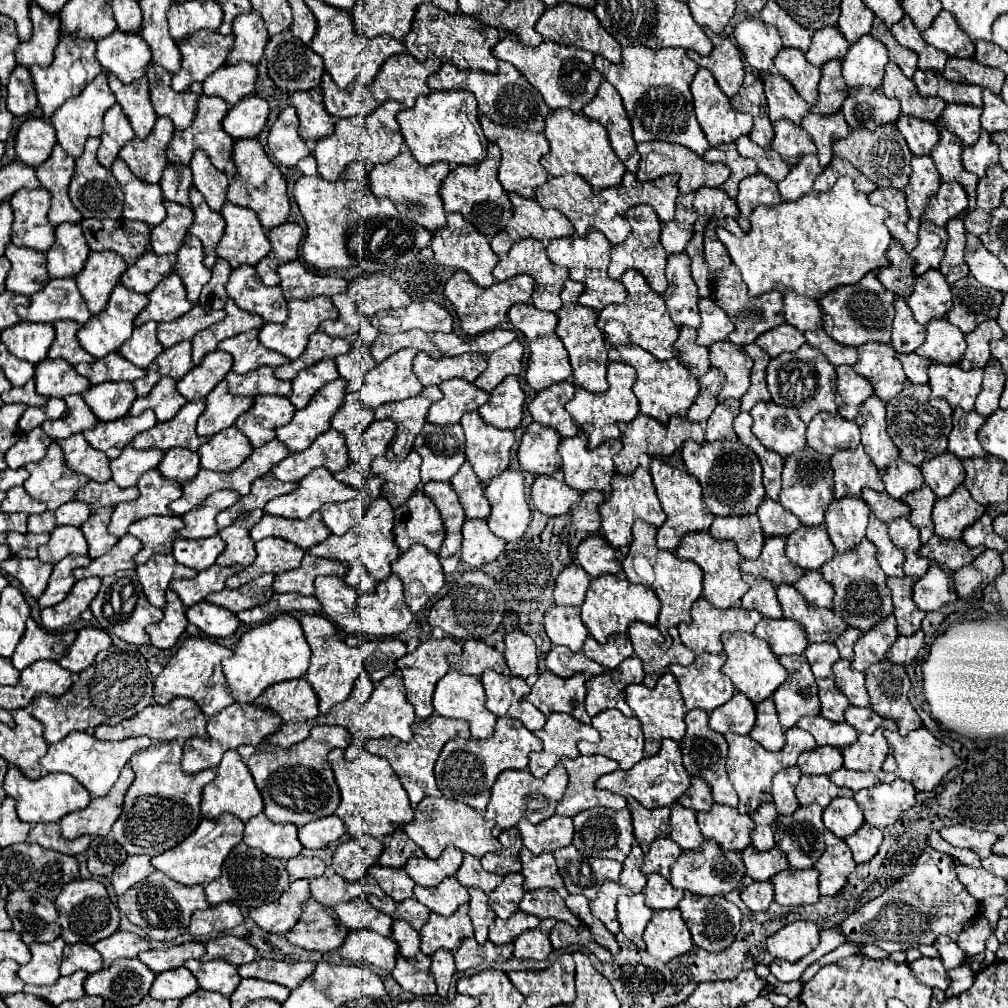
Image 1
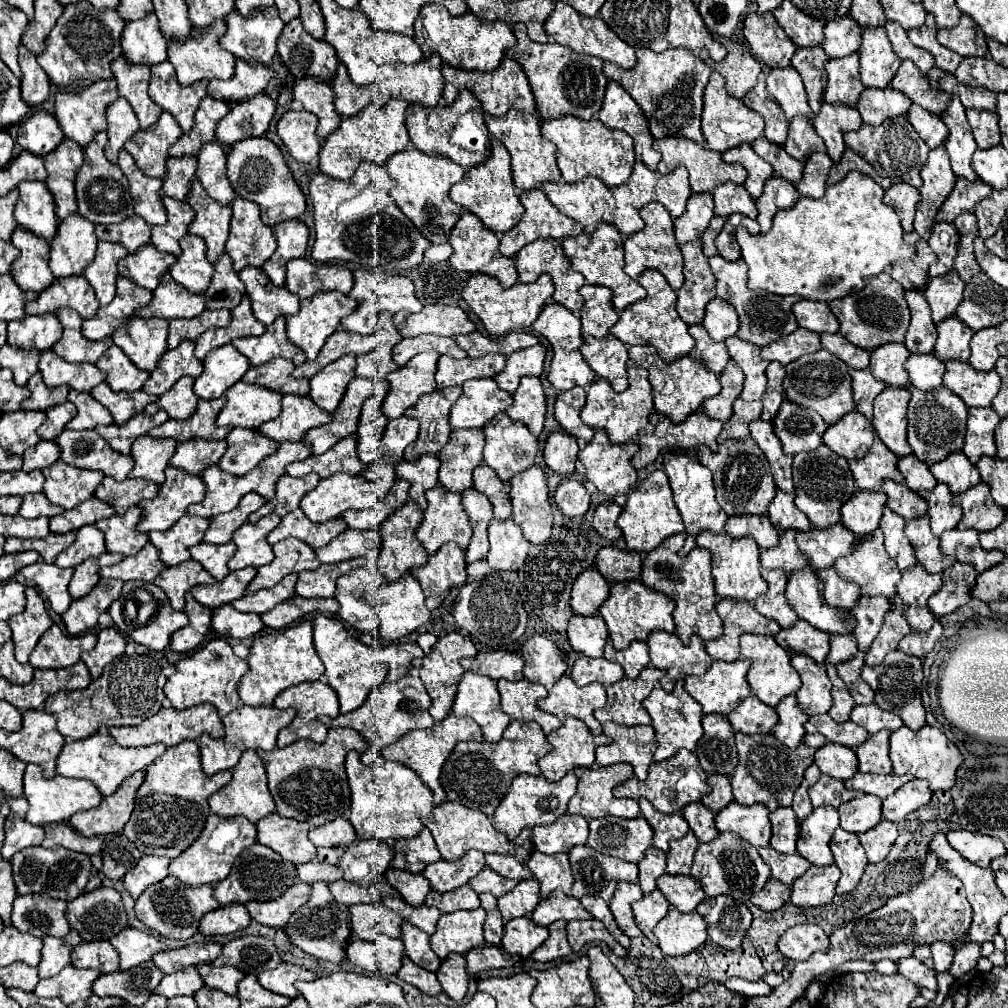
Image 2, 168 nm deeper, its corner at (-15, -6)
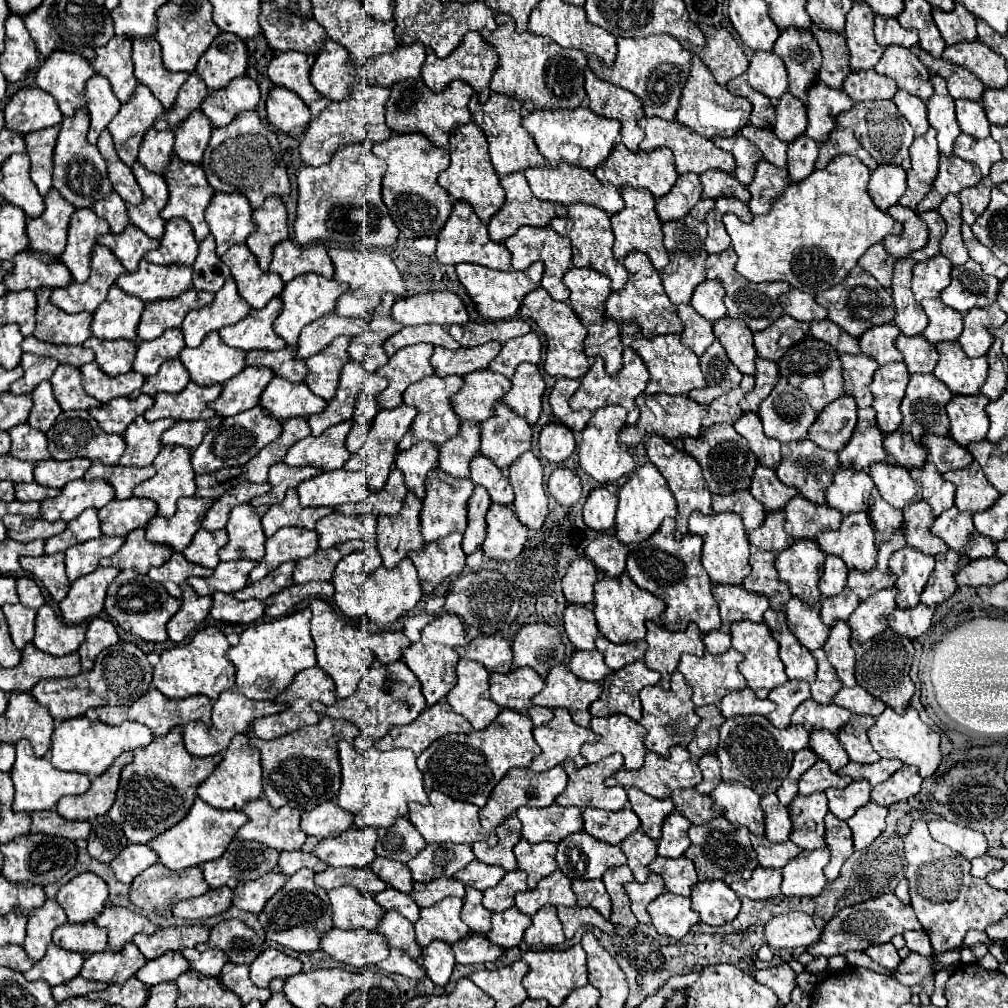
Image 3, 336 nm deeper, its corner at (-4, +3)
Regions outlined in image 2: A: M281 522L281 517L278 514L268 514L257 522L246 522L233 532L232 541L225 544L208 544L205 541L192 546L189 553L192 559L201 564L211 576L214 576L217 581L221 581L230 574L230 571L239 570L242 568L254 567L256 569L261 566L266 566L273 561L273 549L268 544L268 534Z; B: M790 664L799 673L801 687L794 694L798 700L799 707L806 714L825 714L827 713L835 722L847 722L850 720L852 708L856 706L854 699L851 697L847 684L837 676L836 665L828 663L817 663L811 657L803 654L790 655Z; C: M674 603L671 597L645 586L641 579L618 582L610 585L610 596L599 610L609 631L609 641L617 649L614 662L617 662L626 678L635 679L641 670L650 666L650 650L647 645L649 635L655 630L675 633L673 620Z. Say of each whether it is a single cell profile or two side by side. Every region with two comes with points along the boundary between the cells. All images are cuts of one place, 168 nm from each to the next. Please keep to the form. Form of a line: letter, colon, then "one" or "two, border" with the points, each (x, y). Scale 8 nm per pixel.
A: two, border (231, 541), (236, 549), (227, 563), (227, 567), (230, 570)
B: two, border (824, 664), (828, 680), (831, 683), (832, 700), (830, 707), (825, 712)
C: two, border (646, 643), (634, 640), (626, 647), (617, 650)

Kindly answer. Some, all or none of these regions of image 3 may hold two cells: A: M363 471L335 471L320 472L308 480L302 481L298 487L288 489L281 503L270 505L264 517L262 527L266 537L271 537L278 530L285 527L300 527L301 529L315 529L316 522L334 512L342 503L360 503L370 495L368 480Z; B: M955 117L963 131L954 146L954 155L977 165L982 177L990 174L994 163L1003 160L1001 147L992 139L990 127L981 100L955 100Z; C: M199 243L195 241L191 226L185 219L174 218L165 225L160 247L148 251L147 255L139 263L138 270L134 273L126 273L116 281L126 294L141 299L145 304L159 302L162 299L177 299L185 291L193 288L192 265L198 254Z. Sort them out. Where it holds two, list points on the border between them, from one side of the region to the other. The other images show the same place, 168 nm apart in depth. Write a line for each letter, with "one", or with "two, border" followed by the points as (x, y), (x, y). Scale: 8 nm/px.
A: two, border (295, 488), (298, 502), (302, 506), (332, 506), (334, 508)
B: two, border (963, 132), (970, 134), (974, 138), (990, 136)
C: two, border (143, 259), (153, 264), (190, 266)

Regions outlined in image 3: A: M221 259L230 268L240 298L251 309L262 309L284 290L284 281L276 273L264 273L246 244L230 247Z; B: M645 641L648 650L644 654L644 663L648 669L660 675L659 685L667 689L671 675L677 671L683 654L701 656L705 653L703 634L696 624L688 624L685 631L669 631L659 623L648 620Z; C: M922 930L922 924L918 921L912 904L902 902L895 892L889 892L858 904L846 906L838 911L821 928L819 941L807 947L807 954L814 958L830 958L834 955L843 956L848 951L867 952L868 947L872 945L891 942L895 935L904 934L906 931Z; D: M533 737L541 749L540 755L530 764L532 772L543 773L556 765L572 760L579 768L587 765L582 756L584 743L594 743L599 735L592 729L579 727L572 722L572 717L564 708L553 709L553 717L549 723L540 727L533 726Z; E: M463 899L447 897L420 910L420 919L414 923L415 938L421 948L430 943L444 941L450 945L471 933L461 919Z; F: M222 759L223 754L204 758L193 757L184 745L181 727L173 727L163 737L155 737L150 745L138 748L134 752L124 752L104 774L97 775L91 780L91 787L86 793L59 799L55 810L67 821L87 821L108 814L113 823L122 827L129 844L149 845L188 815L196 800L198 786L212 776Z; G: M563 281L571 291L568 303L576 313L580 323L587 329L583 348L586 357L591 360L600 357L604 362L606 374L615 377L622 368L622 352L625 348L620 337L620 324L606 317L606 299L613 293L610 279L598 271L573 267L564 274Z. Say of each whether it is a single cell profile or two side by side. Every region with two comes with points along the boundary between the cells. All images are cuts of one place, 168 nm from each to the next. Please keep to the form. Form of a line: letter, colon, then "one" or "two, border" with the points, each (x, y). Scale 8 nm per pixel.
A: one
B: one
C: one
D: one
E: one
F: two, border (134, 752), (132, 760), (121, 770), (115, 799), (107, 811), (108, 813)
G: one

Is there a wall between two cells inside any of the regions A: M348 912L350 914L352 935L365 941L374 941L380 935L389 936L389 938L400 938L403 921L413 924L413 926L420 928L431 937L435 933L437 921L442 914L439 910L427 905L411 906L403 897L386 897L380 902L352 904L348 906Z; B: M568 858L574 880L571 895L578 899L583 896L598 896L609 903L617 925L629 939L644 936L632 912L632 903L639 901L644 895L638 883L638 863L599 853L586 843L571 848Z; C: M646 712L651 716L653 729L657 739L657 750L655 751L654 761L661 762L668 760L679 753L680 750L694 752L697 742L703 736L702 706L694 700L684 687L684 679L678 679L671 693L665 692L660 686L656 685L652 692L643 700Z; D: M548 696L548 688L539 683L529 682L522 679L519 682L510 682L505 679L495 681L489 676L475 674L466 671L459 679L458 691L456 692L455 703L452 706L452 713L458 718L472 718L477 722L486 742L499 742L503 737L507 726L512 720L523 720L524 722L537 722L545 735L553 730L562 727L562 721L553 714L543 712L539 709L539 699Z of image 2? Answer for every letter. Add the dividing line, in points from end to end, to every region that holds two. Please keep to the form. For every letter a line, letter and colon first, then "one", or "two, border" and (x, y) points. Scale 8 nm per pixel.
A: two, border (381, 903), (394, 910), (404, 920)
B: two, border (637, 883), (621, 880), (615, 886), (609, 902)
C: one
D: two, border (496, 681), (499, 707), (512, 719)

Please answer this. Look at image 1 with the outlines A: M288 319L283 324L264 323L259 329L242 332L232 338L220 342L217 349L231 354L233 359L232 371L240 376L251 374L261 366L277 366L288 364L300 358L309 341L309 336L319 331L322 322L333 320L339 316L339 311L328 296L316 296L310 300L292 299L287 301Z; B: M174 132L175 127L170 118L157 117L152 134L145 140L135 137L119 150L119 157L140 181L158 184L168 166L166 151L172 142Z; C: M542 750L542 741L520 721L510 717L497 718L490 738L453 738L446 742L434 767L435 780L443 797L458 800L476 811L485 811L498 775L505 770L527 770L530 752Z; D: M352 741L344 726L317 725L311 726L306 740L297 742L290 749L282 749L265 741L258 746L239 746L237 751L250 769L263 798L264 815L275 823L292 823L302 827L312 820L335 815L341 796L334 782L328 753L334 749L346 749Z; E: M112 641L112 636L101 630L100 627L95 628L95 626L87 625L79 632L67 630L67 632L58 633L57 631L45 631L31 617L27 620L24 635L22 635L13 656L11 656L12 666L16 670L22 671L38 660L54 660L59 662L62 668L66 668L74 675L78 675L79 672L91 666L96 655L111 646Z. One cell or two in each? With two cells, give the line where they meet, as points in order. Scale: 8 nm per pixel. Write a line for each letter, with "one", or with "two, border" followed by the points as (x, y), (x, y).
A: two, border (259, 329), (256, 334), (257, 339), (269, 349), (279, 351), (290, 361)
B: one
C: one
D: one
E: two, border (77, 632), (66, 653), (59, 661)

